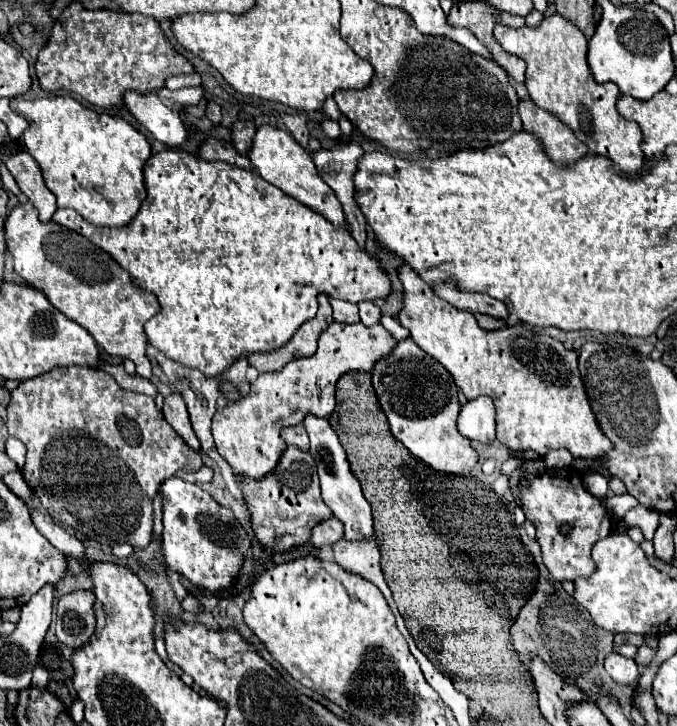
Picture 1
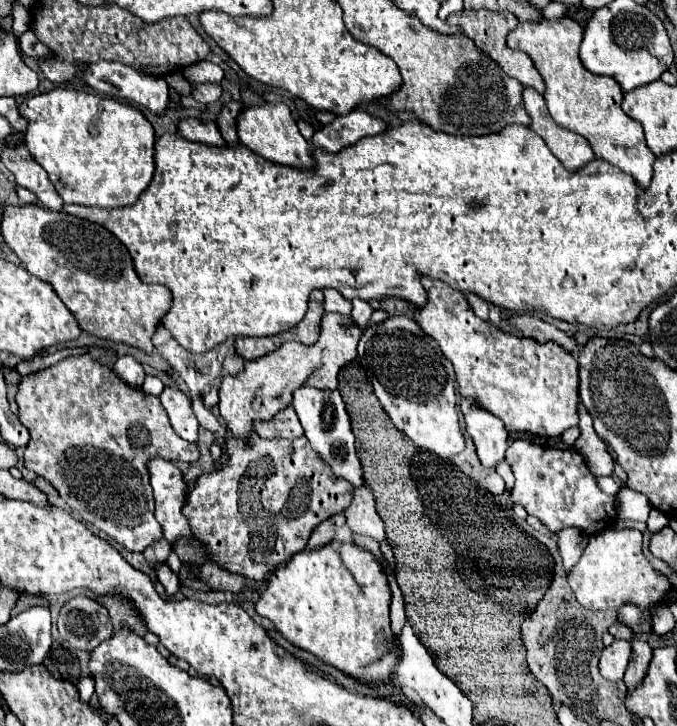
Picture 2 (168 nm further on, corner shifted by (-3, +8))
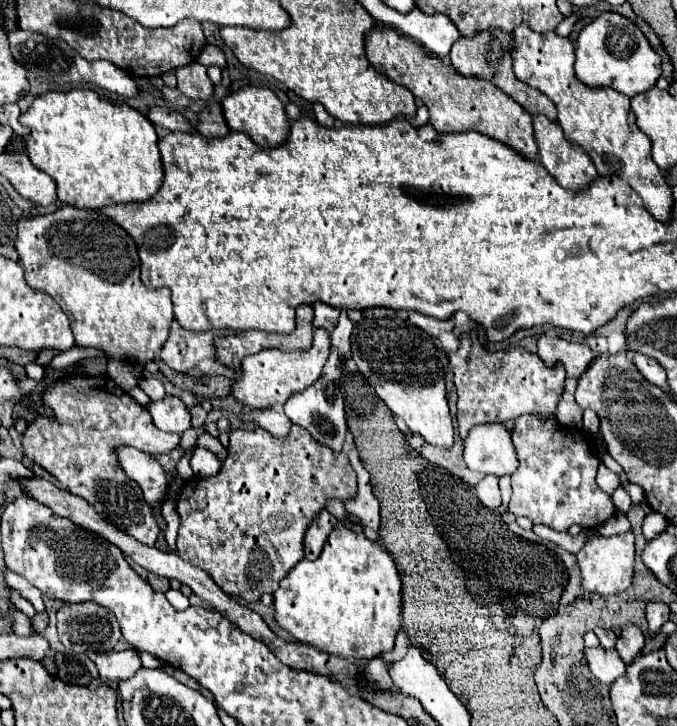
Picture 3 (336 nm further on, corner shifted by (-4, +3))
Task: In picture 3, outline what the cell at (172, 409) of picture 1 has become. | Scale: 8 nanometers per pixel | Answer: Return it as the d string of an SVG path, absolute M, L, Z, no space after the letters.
M164 397L156 403L148 405L152 421L158 429L168 433L184 433L192 427L190 413L178 397Z

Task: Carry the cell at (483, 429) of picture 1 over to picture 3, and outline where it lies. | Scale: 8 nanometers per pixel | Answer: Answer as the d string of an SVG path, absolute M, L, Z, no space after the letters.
M498 423L474 427L464 443L464 461L468 469L484 475L512 475L518 469L518 457L510 431Z

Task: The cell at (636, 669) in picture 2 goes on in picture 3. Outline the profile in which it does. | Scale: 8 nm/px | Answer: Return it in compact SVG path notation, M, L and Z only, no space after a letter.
M626 625L622 627L620 637L616 639L616 651L624 659L624 663L630 663L634 657L640 655L644 647L644 635L636 625Z

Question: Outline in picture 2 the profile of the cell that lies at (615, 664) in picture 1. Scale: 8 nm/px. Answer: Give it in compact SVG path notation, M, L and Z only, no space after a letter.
M615 640L607 646L599 660L599 670L607 680L623 680L631 656L631 644L627 640Z

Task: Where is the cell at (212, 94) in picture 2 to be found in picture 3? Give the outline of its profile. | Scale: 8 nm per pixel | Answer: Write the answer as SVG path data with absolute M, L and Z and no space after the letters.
M198 61L178 69L176 77L178 77L178 89L190 99L208 101L214 93L214 85L206 75L206 67L200 65Z

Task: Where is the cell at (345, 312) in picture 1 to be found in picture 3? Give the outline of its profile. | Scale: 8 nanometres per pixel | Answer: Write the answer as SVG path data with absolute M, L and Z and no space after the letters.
M314 303L312 309L314 309L314 321L312 321L314 327L316 329L322 327L326 331L334 331L334 327L338 323L340 311L334 309L334 307L330 307L330 305L326 305L326 303Z

